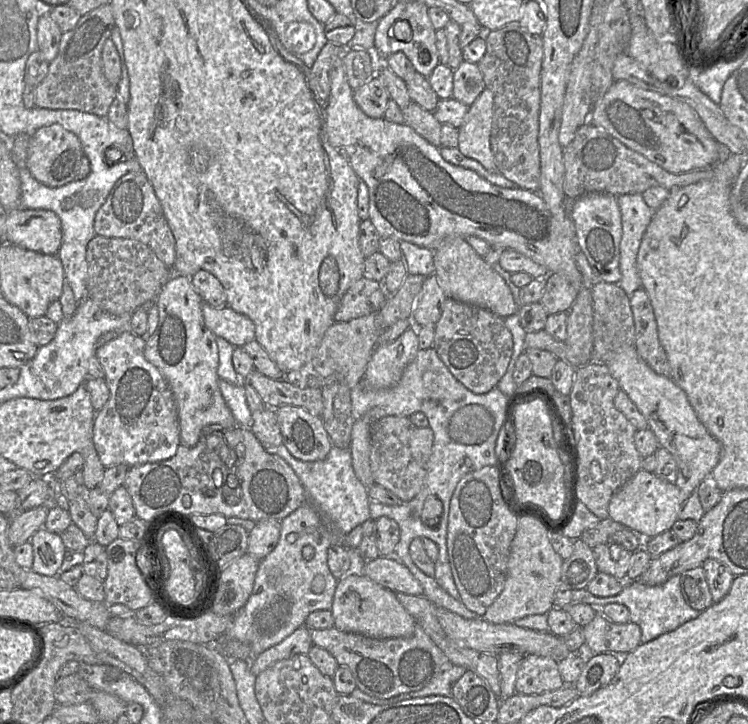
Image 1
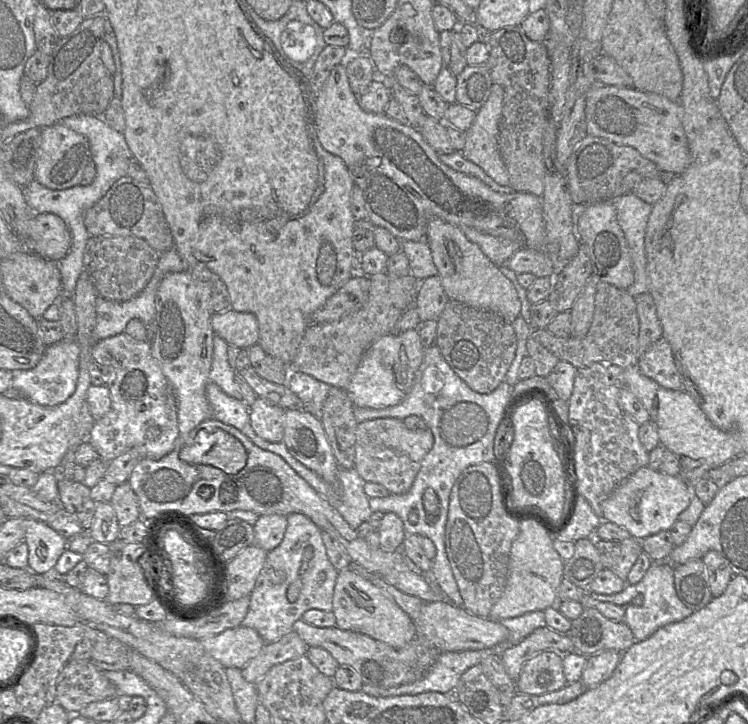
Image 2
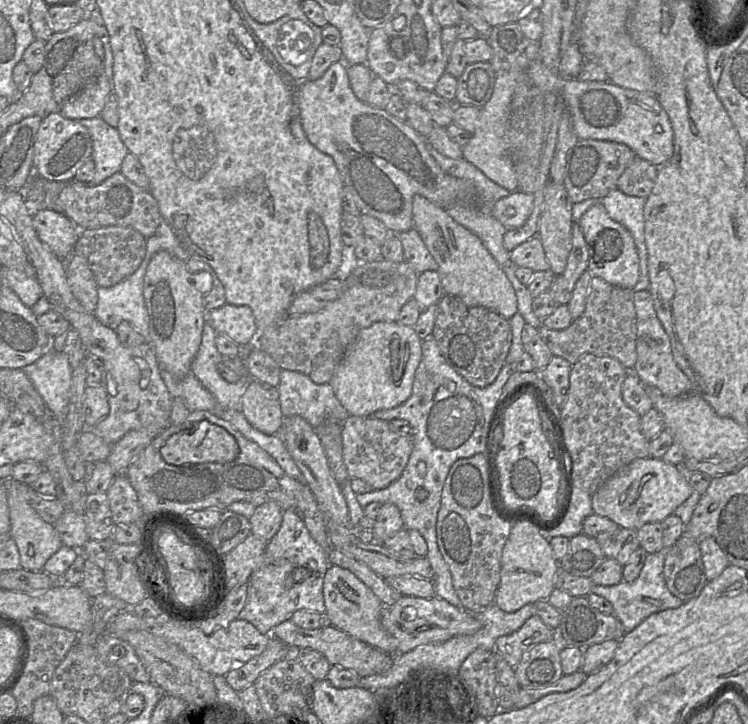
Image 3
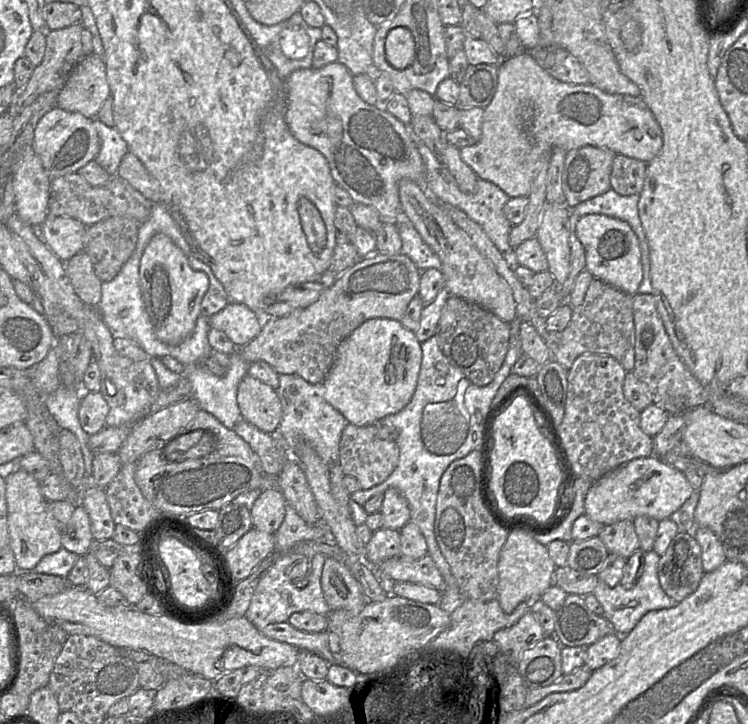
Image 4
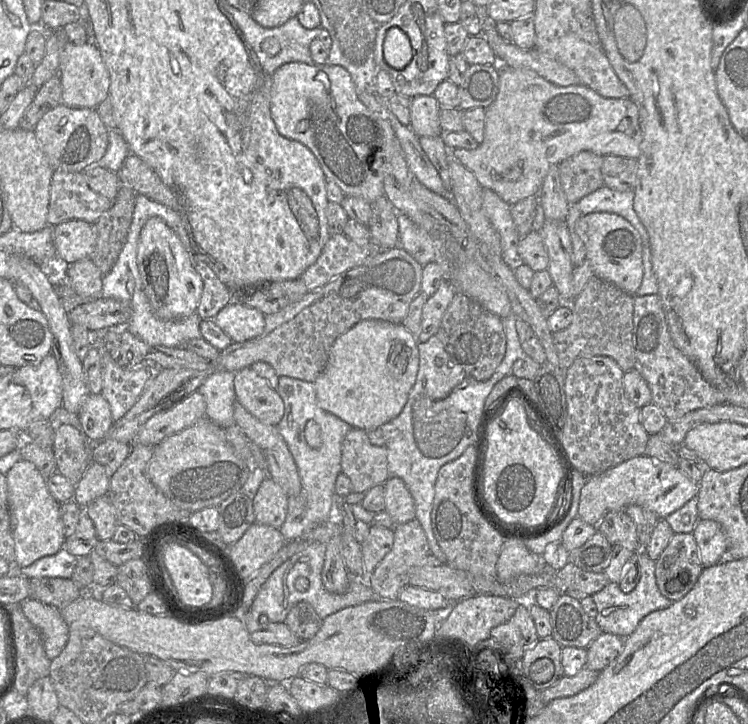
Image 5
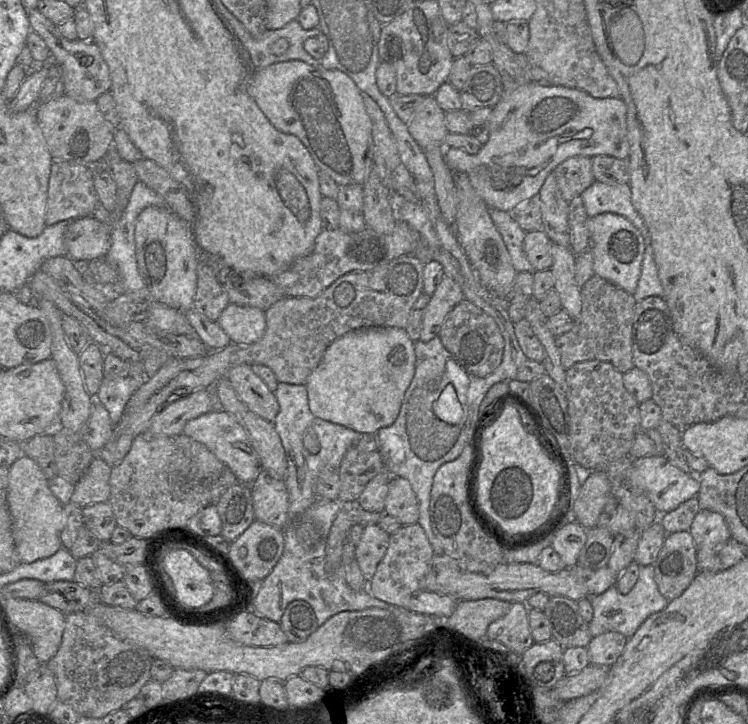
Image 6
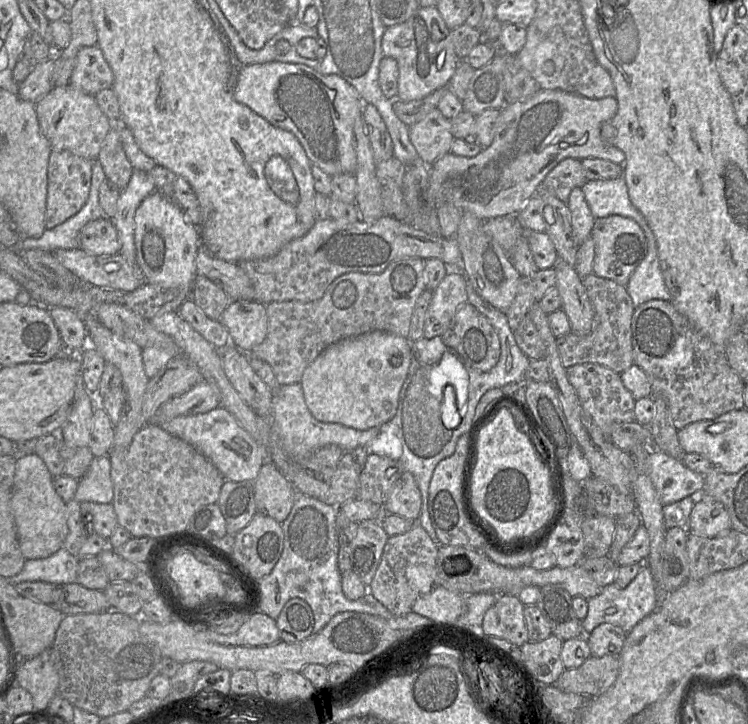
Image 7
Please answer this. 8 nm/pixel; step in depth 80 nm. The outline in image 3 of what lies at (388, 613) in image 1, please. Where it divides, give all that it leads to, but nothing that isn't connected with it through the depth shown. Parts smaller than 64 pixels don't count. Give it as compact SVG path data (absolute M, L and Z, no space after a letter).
M330 565L323 582L325 613L331 625L340 631L386 653L397 653L398 641L381 624L384 604L351 571L338 565Z

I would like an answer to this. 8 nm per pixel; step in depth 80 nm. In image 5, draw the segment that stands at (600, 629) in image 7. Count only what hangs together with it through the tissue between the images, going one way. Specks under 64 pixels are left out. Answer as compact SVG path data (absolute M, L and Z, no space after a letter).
M603 633L587 647L586 668L601 672L622 652L625 639L611 633Z

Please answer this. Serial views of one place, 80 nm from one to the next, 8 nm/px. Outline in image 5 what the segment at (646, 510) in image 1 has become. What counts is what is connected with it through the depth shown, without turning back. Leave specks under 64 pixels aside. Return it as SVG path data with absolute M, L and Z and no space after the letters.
M645 454L639 455L590 477L581 490L577 517L597 526L607 513L624 511L629 505L639 505L655 512L659 519L665 519L698 496L698 486L699 483L681 472L678 466Z

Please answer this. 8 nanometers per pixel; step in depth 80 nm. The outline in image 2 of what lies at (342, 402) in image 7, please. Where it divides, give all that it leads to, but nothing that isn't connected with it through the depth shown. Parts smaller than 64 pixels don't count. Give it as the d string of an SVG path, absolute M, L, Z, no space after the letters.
M417 329L406 330L398 335L387 334L375 340L366 349L345 388L354 406L383 408L399 404L411 390L423 360L424 349Z

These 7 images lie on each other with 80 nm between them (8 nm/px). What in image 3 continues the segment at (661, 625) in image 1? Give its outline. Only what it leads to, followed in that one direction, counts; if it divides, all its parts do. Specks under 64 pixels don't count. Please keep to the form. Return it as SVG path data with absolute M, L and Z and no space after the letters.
M665 551L650 553L646 557L640 575L633 582L621 581L612 586L594 584L591 587L591 593L605 598L612 604L613 614L623 625L625 633L632 631L651 614L678 608L684 603L681 599L674 596L666 585L663 575L664 560Z

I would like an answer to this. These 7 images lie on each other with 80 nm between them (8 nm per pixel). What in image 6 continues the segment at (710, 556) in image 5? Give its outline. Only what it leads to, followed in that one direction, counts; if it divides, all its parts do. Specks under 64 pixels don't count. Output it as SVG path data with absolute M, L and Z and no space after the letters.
M700 509L693 519L689 532L698 549L713 549L731 538L723 515L711 510Z

